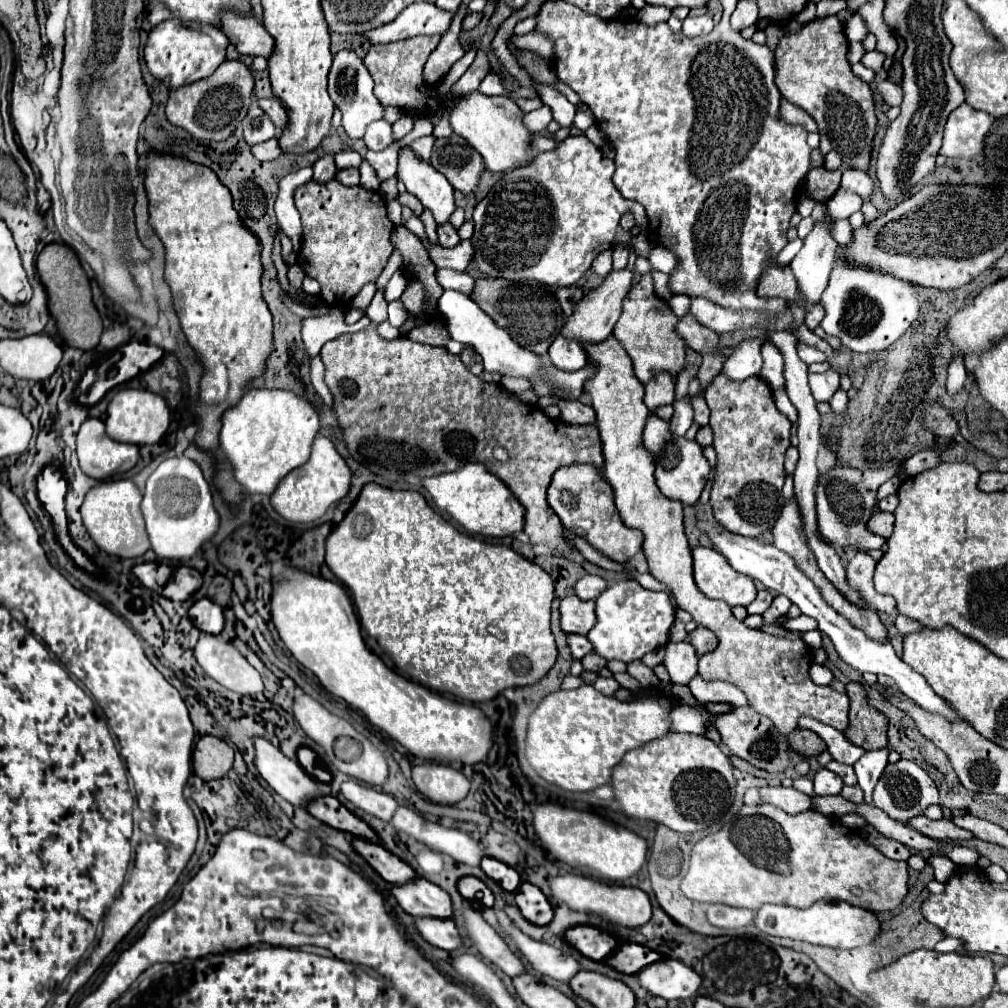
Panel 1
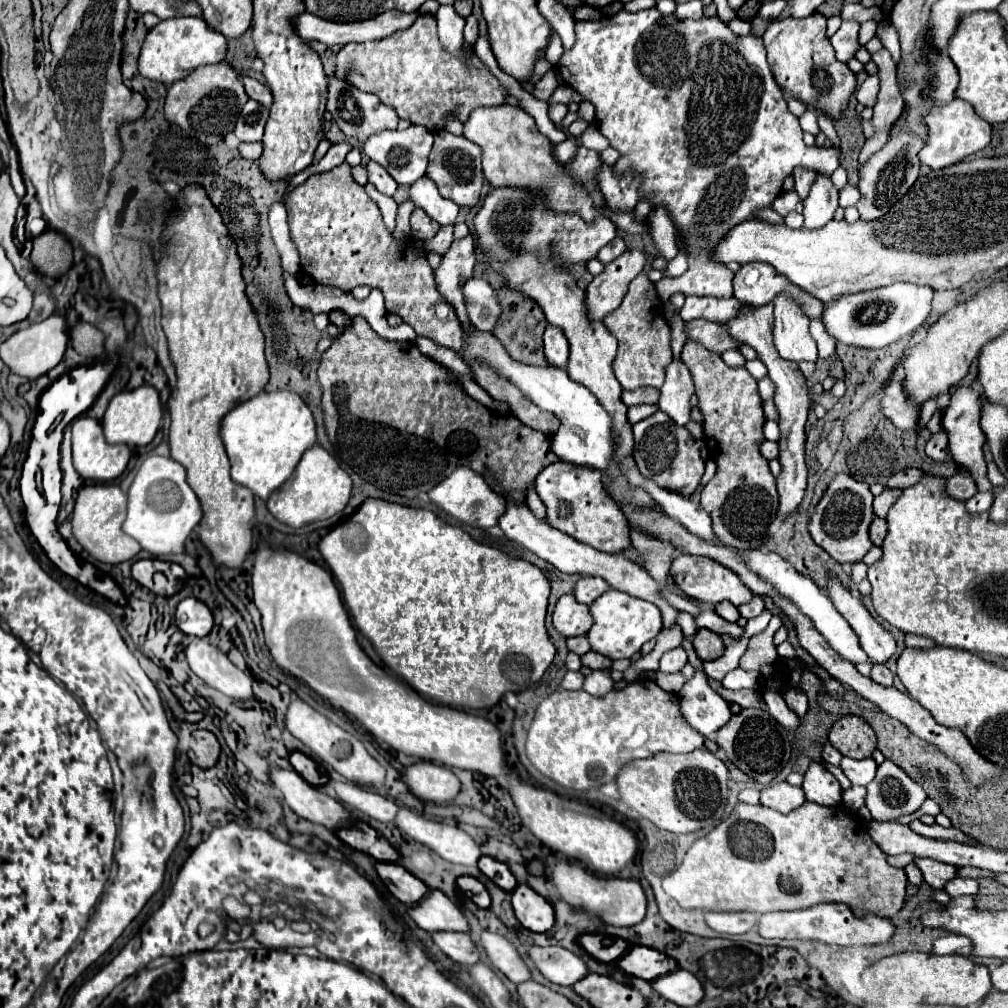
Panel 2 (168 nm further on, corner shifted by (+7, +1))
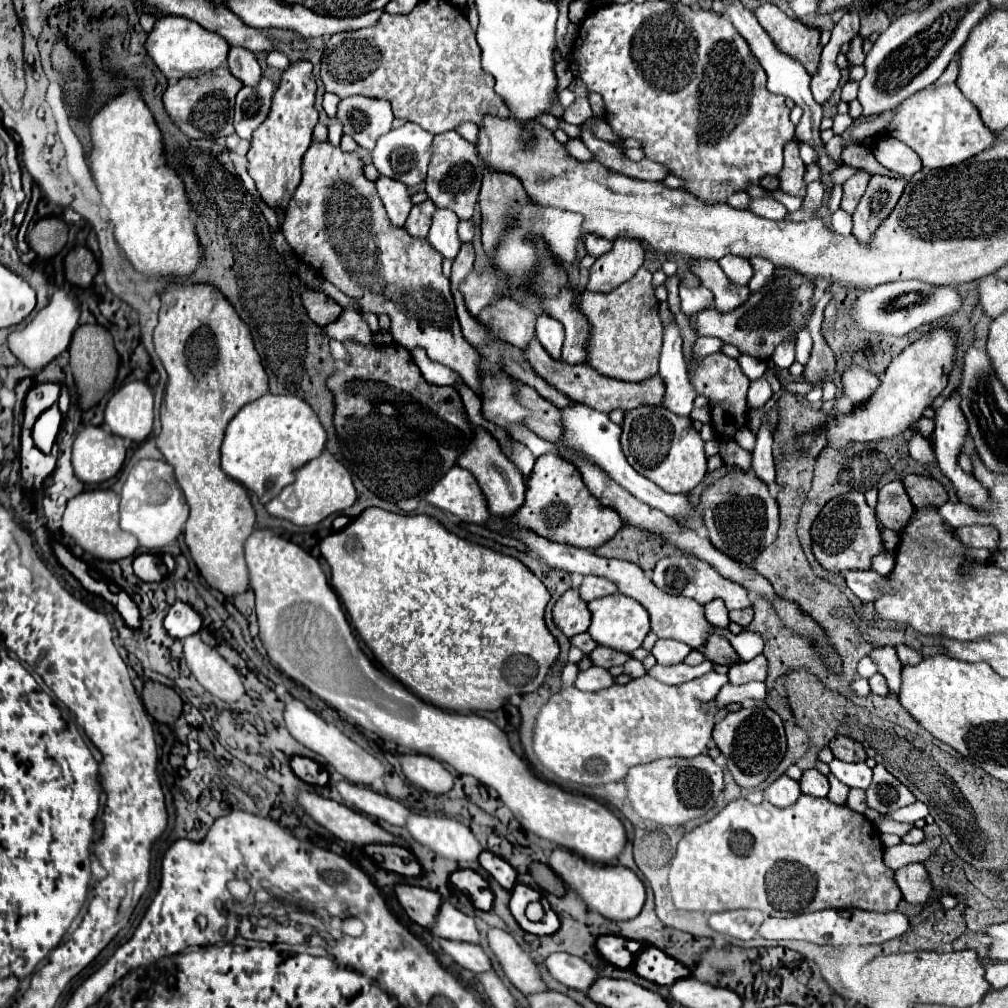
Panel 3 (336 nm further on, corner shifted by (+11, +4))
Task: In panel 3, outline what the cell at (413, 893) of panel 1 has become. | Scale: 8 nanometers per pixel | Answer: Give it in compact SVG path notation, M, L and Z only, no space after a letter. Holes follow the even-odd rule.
M448 901L440 905L440 915L436 915L436 927L432 927L430 933L434 937L478 943L478 929L474 925L474 919L458 911Z

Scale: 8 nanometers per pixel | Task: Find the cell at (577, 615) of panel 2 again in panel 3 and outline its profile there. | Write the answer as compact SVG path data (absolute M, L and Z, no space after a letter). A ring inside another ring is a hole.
M576 589L566 591L552 609L556 627L566 635L574 637L578 633L584 633L590 627L590 611L586 603L580 599Z

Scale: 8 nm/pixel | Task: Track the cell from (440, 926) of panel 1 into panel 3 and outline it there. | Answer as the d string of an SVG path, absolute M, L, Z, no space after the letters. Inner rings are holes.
M440 939L440 947L458 965L462 965L464 969L472 969L472 973L482 973L482 971L490 969L490 959L486 957L486 953L476 943L458 943L458 941Z

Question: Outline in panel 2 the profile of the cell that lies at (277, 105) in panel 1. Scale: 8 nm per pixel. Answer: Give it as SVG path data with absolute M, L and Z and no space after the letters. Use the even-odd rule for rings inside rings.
M242 76L242 82L244 82L244 88L246 88L246 94L256 100L256 102L264 102L264 106L270 106L272 104L272 92L266 84L250 78L250 76Z

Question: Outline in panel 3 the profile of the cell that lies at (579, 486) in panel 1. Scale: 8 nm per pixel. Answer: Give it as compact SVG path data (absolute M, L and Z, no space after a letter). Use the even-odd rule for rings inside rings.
M550 453L550 455L542 455L536 459L536 465L526 481L526 501L510 519L510 523L504 523L492 517L488 521L488 527L490 529L496 527L498 531L526 527L546 539L594 551L602 547L604 543L608 543L624 527L624 521L620 519L616 511L604 507L588 491L578 467L572 461L566 461Z

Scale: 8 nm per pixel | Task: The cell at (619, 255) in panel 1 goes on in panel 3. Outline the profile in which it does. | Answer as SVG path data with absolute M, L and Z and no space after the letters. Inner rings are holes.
M586 235L584 237L584 245L586 245L588 255L592 255L592 257L602 257L612 249L612 241L596 237L596 235Z

